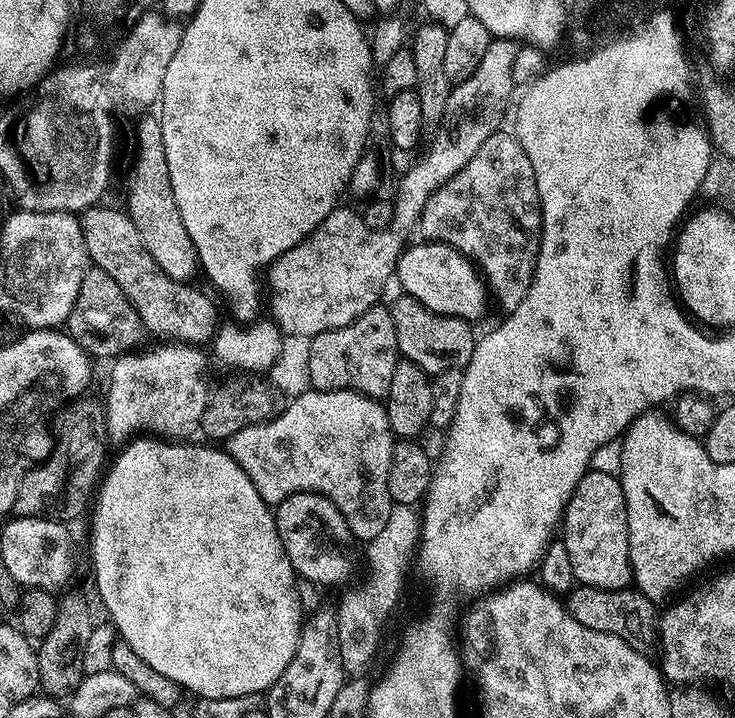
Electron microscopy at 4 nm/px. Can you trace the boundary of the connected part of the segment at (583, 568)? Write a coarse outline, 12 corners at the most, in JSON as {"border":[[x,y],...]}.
{"border":[[589,471],[562,517],[577,585],[633,583],[619,475]]}

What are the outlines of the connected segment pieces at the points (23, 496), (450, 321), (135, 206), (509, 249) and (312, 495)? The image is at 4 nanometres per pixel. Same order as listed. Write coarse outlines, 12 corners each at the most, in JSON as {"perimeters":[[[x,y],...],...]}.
{"perimeters":[[[99,399],[73,400],[51,456],[22,478],[16,516],[69,522],[106,468]],[[413,296],[390,304],[398,350],[429,377],[465,369],[477,333]],[[162,122],[136,124],[126,211],[158,270],[188,282],[198,261],[182,222]],[[490,134],[418,228],[501,313],[532,285],[542,214],[515,135]],[[325,496],[275,505],[299,579],[351,578],[354,537]]]}

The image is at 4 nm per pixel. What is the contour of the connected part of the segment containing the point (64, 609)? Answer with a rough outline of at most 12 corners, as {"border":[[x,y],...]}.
{"border":[[60,596],[39,643],[41,693],[71,697],[95,628],[87,600]]}

